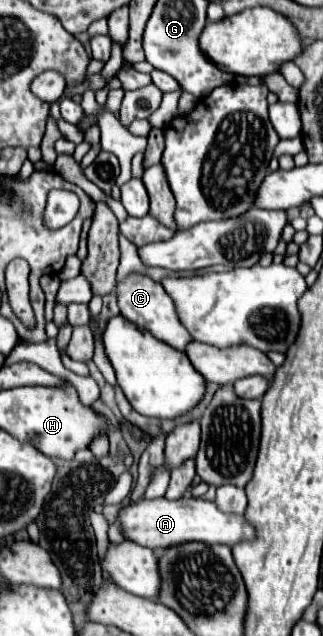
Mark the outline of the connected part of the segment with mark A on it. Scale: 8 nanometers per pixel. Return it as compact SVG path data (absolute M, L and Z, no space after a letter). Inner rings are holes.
M141 498L141 502L125 502L117 514L117 522L127 540L147 546L151 550L165 548L165 546L177 546L189 540L233 546L245 538L255 536L253 526L249 526L243 520L243 516L223 514L217 510L215 502L209 502L203 498L189 498L189 500L185 498L179 498L179 500Z

